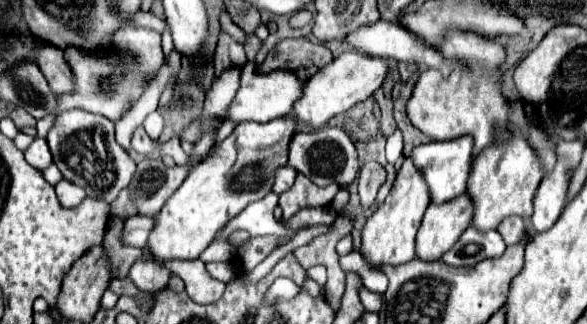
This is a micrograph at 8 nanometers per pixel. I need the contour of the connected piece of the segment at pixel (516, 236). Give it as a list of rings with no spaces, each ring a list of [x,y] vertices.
[[[508,216],[504,218],[498,228],[496,228],[502,236],[502,240],[506,242],[506,246],[512,246],[512,244],[518,244],[522,240],[530,240],[528,232],[526,232],[526,222],[520,218],[520,216]]]

